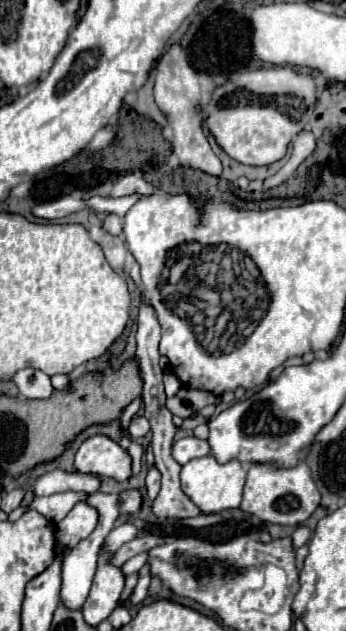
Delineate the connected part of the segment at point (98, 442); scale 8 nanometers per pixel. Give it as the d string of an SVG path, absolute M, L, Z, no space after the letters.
M106 435L88 437L76 451L74 467L102 477L132 477L132 457Z

